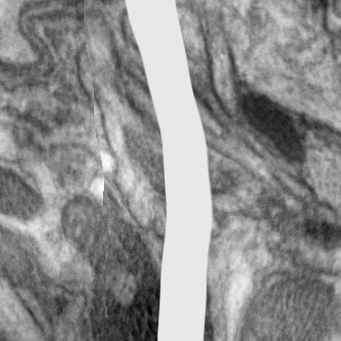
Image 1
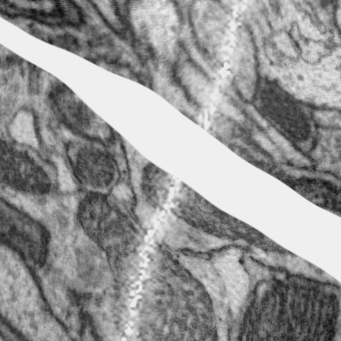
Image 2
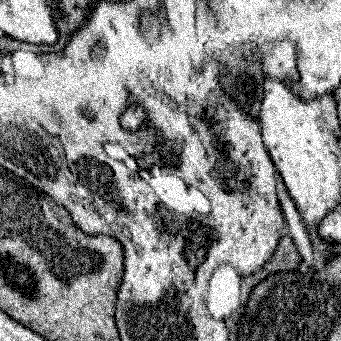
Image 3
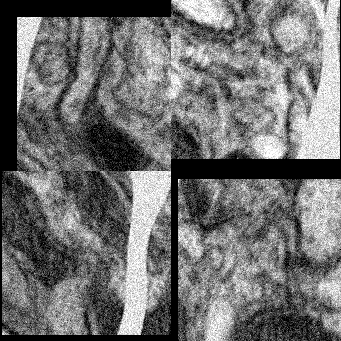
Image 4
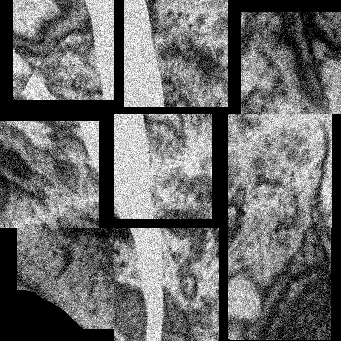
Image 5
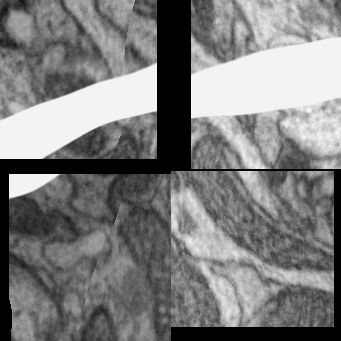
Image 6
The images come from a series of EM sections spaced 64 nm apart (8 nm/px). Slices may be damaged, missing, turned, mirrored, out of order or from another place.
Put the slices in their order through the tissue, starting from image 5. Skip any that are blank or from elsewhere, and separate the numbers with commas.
5, 3, 4, 1, 2, 6

